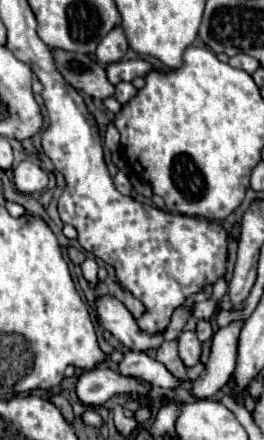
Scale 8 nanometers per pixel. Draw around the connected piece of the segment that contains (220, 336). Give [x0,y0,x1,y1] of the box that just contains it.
[189,321,245,399]

